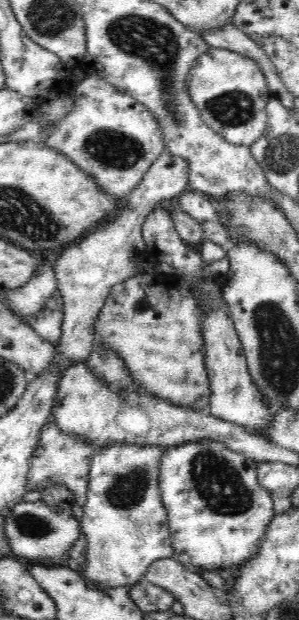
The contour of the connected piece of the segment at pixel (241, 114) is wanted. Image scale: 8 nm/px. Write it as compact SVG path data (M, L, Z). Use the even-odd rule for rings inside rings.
M209 48L195 60L187 76L187 89L205 124L227 142L250 147L263 136L268 119L267 104L274 96L254 60L226 48Z

